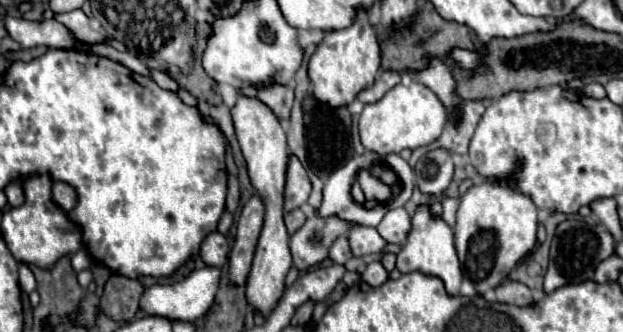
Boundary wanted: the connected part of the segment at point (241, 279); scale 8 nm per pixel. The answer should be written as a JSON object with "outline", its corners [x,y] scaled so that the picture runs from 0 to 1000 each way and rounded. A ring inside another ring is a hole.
{"outline":[[[408,587],[388,630],[382,684],[379,684],[379,726],[369,756],[366,786],[366,846],[369,858],[392,858],[395,834],[404,804],[408,750],[414,732],[414,702],[421,690],[424,654],[424,611],[414,587]]]}

